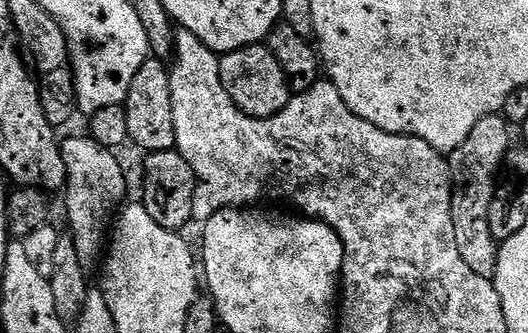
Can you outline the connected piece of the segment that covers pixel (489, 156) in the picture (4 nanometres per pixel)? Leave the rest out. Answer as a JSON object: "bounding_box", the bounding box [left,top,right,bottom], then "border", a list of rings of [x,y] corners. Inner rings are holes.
{"bounding_box":[449,115,511,278],"border":[[[494,115],[487,119],[479,119],[479,123],[475,123],[475,131],[471,131],[471,135],[467,135],[467,139],[463,139],[460,147],[454,149],[449,157],[449,167],[453,170],[453,222],[455,223],[455,239],[459,243],[459,255],[463,255],[467,267],[471,267],[471,271],[475,271],[475,275],[483,275],[487,278],[492,278],[493,272],[497,269],[499,248],[499,243],[491,233],[491,223],[489,222],[489,212],[495,192],[493,176],[496,173],[498,176],[505,155],[511,148],[509,132],[511,132],[511,126],[504,116]]]}

